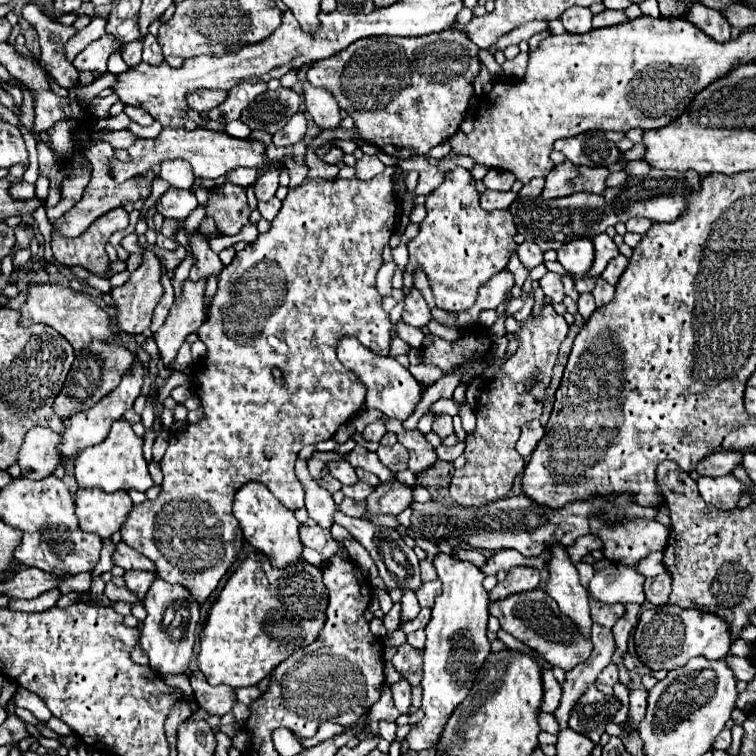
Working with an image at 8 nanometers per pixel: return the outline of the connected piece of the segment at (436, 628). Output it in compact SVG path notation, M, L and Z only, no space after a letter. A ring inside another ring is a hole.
M439 553L435 557L435 569L443 583L443 593L435 599L433 617L425 627L425 663L423 663L423 719L409 731L405 741L409 749L423 751L435 749L445 723L449 721L453 709L465 701L471 691L473 679L481 669L485 657L491 653L487 639L487 617L489 617L489 593L483 589L485 575L467 561L457 561L453 555Z

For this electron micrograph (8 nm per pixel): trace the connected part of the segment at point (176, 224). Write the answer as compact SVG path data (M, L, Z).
M165 219L163 221L163 227L161 227L161 233L169 239L175 239L177 231L179 229L185 229L185 221L175 221L175 219Z

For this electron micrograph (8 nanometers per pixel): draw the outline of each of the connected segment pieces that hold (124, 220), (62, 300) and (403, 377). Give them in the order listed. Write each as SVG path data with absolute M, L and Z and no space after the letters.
M113 209L105 213L83 233L83 237L75 237L75 241L51 241L51 249L55 259L67 267L83 267L99 277L105 275L109 267L109 257L105 253L105 245L115 231L121 231L129 225L129 215L123 209Z
M61 283L29 285L29 297L27 297L25 305L21 307L21 321L19 323L23 327L29 327L31 323L49 325L55 331L59 331L73 345L73 349L85 349L93 339L115 341L109 315L95 301L91 301L85 293L65 287Z
M343 337L337 343L336 353L339 355L339 361L347 369L351 369L355 375L359 375L361 381L367 385L367 407L379 409L379 411L383 411L385 417L399 419L399 421L405 421L407 417L413 415L415 407L421 401L423 389L403 365L399 365L393 357L379 357L379 355L371 353L354 337Z

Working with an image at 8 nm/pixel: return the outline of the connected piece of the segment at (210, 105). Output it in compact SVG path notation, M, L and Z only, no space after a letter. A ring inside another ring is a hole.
M201 91L201 93L193 93L187 101L189 101L189 107L195 109L197 113L207 113L211 109L215 109L217 105L221 105L225 101L227 93L225 91Z

